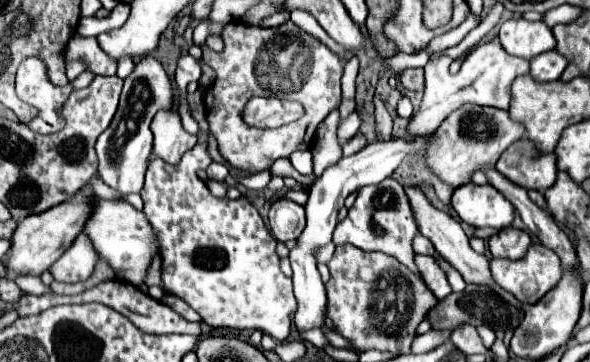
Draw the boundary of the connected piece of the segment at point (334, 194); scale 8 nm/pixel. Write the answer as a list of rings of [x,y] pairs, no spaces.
[[[415,136],[415,138],[391,138],[387,142],[371,142],[361,152],[341,158],[337,164],[329,166],[321,178],[315,180],[315,184],[309,190],[309,202],[305,206],[307,212],[307,226],[303,234],[297,238],[297,246],[291,250],[291,266],[293,266],[293,286],[295,286],[295,298],[297,298],[297,312],[295,312],[295,324],[299,330],[321,326],[325,320],[325,308],[327,308],[327,294],[325,286],[321,282],[321,274],[317,270],[317,250],[321,246],[327,246],[333,238],[333,230],[337,226],[337,212],[343,208],[345,198],[369,184],[379,184],[381,180],[389,178],[397,166],[413,156],[415,152],[423,150],[429,144],[427,136]]]

